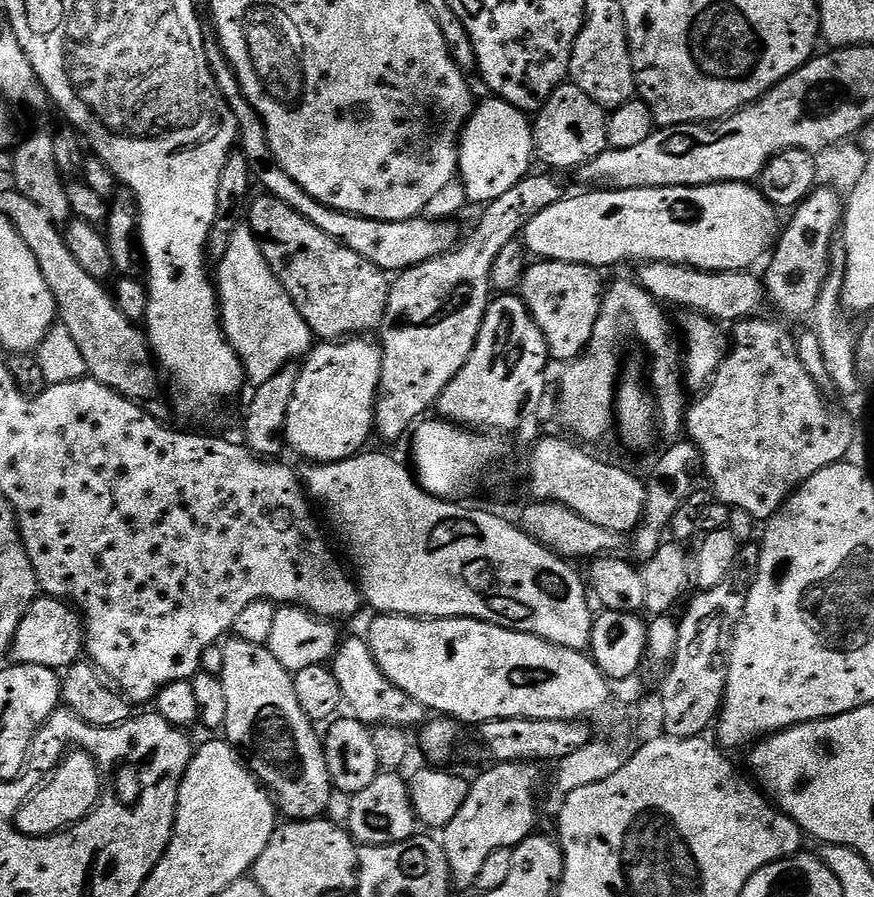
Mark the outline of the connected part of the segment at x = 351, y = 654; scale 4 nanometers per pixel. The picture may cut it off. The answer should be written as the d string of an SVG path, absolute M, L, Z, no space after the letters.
M363 635L348 636L345 640L343 637L339 641L336 655L330 661L330 667L334 678L338 678L338 686L342 686L347 711L363 724L369 726L389 724L412 730L412 727L415 729L425 723L426 709L422 706L422 702L414 702L414 698L406 694L406 690L398 690L398 686L394 686L394 682L390 682L386 674L382 674Z

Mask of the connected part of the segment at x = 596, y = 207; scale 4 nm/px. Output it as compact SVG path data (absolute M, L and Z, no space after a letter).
M727 180L721 184L699 184L698 186L666 186L665 188L613 188L607 190L584 190L581 196L565 195L564 199L546 206L522 229L522 243L533 257L540 260L557 260L558 262L570 262L571 264L585 264L597 270L605 270L611 264L620 264L623 260L636 260L635 262L647 262L650 260L665 260L671 264L682 264L690 268L697 268L700 272L743 272L751 269L751 264L756 264L760 259L773 251L774 245L782 231L782 220L779 220L778 209L761 192L755 183L743 180Z

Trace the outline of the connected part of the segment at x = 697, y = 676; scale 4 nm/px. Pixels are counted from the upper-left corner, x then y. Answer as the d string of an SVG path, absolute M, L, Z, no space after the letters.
M741 543L736 549L732 568L722 582L713 588L697 591L688 609L674 628L672 659L667 665L664 685L658 688L662 698L665 733L674 738L704 736L717 723L724 696L728 659L736 628L744 617L756 567L760 564L760 544Z

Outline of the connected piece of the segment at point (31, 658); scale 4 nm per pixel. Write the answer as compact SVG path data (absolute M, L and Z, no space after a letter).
M41 595L22 618L18 634L14 634L11 659L17 664L41 664L63 670L81 659L84 652L84 621L71 603Z

